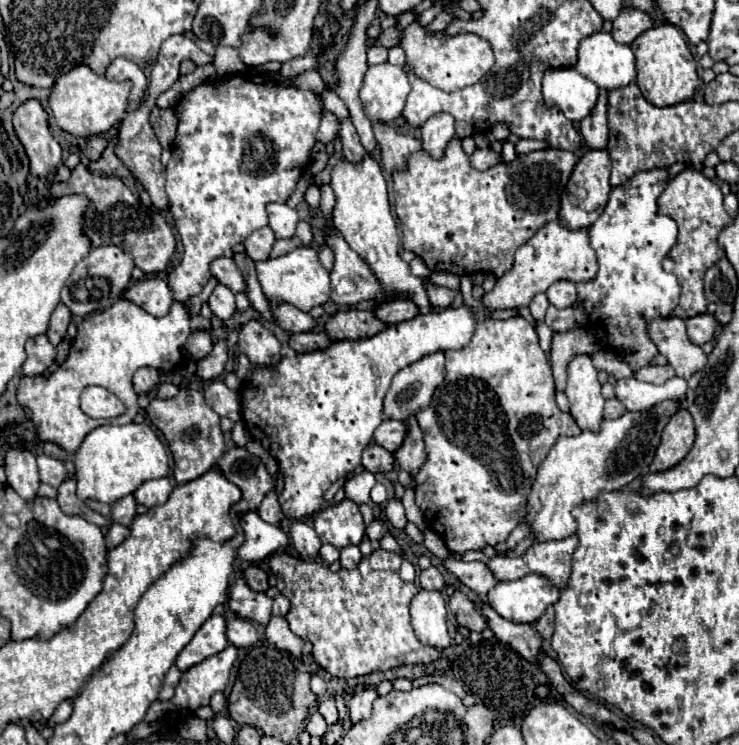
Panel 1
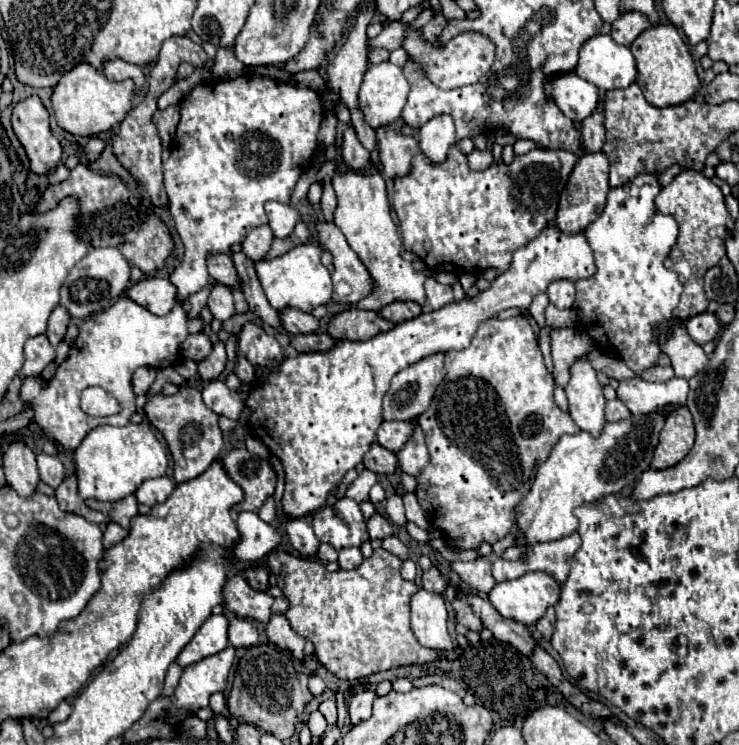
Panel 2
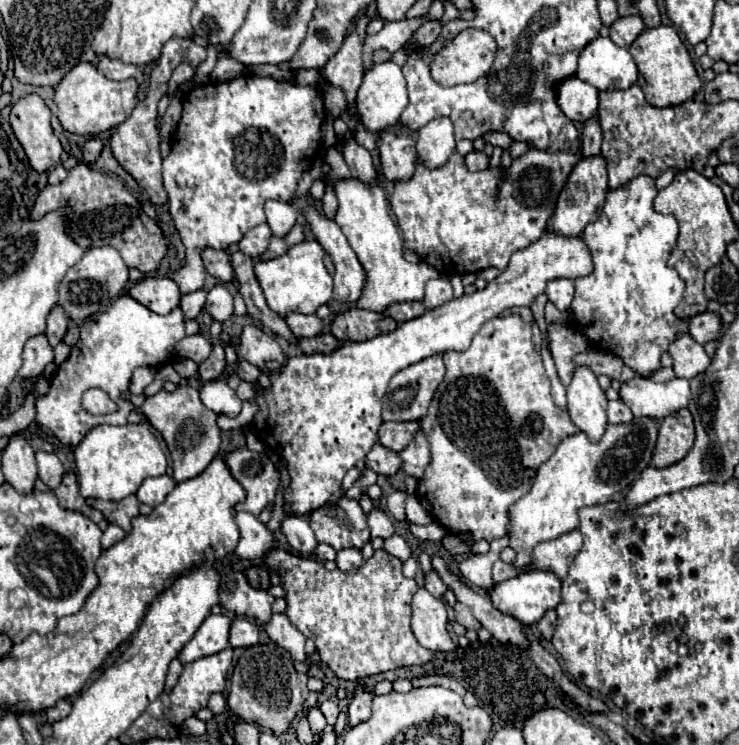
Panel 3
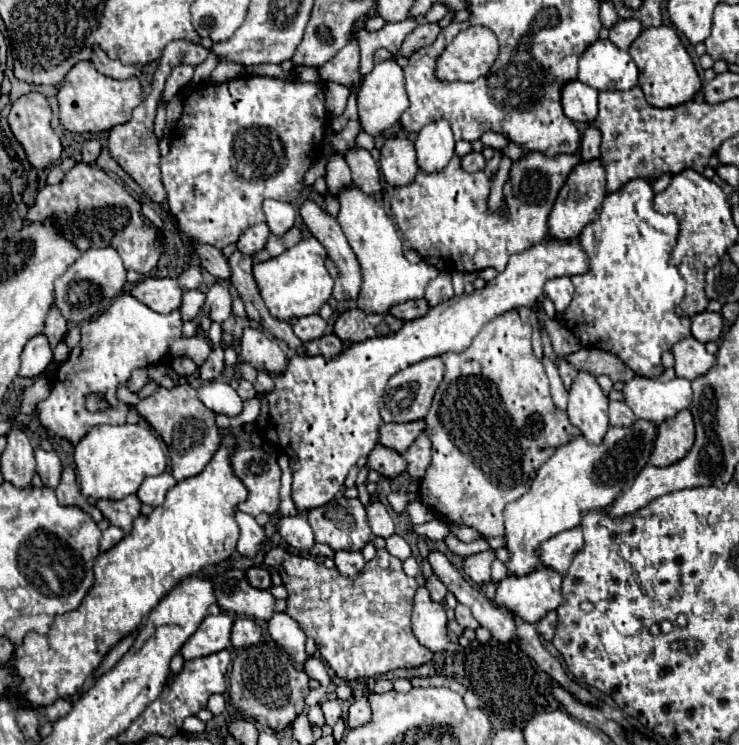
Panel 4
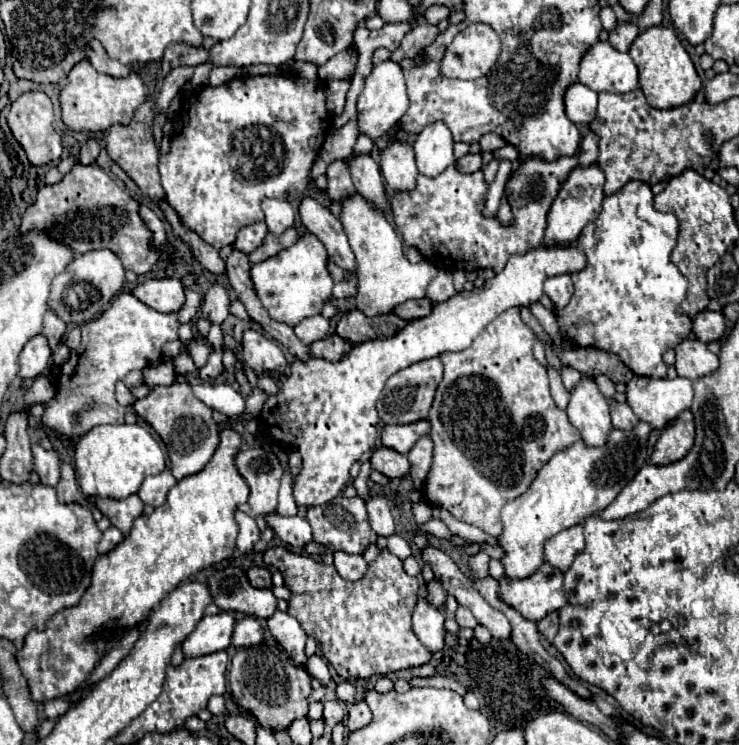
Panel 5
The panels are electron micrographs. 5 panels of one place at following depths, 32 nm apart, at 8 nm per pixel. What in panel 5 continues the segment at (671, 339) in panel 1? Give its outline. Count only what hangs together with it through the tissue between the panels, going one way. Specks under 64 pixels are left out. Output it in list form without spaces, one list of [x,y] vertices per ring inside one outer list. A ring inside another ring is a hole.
[[[684,340],[676,346],[676,370],[688,380],[698,380],[712,374],[720,366],[716,354],[712,354],[700,340]]]

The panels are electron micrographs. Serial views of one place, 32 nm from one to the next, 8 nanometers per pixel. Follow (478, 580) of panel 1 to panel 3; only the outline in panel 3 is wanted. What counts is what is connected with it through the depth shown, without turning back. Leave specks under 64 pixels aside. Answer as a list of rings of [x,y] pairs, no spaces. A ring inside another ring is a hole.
[[[496,538],[490,542],[490,550],[486,554],[474,554],[472,558],[466,558],[460,562],[458,570],[462,574],[462,578],[466,582],[470,582],[472,586],[480,588],[480,590],[490,590],[494,586],[492,580],[492,564],[498,560],[498,554],[502,548],[508,546],[508,538]]]

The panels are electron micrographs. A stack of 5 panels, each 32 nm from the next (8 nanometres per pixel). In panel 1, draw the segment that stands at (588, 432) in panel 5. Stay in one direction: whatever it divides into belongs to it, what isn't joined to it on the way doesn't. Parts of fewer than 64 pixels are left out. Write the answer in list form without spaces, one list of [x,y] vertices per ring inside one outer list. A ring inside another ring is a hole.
[[[576,356],[568,366],[566,396],[570,400],[570,416],[582,430],[598,432],[604,420],[604,398],[600,394],[600,382],[590,356]]]

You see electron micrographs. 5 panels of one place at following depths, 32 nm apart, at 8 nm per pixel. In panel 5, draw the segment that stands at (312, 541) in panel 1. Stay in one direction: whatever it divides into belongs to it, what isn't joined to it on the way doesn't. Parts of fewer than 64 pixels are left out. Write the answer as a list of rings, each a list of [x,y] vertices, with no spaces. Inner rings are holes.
[[[270,512],[270,514],[264,514],[264,518],[268,528],[272,528],[274,534],[290,546],[302,548],[312,540],[310,524],[302,516],[280,516],[278,512]]]

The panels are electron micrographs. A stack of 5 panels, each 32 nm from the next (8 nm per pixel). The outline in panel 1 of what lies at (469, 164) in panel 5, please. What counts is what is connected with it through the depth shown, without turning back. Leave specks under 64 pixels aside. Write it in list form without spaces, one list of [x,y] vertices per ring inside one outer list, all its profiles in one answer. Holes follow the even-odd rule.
[[[484,148],[484,150],[476,150],[472,156],[470,156],[470,164],[472,168],[476,170],[488,170],[492,166],[496,166],[502,158],[498,154],[494,154],[490,148]]]

